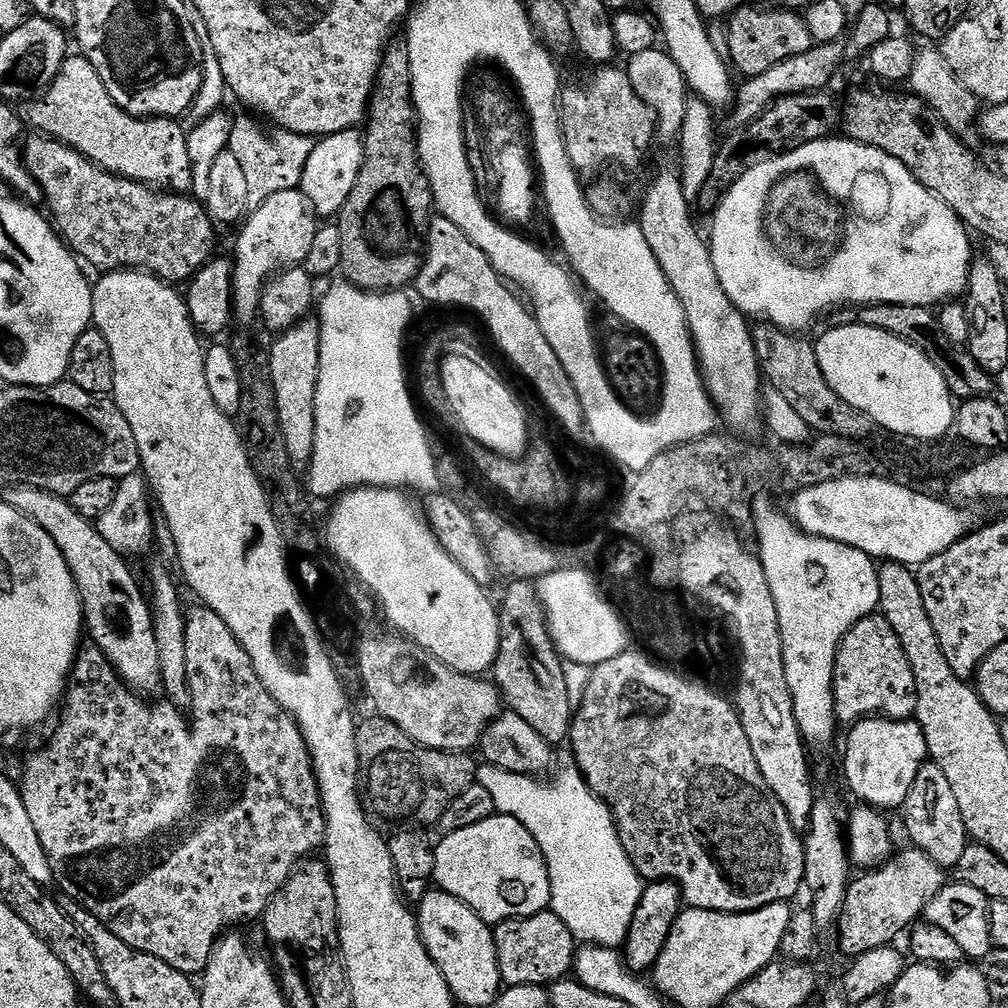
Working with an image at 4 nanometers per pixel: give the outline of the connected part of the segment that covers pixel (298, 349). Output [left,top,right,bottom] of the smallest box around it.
[268,317,321,468]

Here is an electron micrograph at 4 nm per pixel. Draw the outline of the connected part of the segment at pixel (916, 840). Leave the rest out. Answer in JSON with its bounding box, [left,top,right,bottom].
[902,762,970,869]

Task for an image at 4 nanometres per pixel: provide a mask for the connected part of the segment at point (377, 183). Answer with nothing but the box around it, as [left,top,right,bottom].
[338,38,434,292]

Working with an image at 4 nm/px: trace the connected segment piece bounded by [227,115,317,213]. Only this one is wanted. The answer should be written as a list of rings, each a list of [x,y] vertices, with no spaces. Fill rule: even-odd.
[[[236,116],[232,122],[227,151],[234,154],[241,165],[246,181],[247,208],[251,213],[266,202],[267,198],[282,190],[297,189],[301,182],[306,161],[314,152],[317,139],[313,136],[294,134],[293,131],[277,129],[270,136],[250,117]]]

